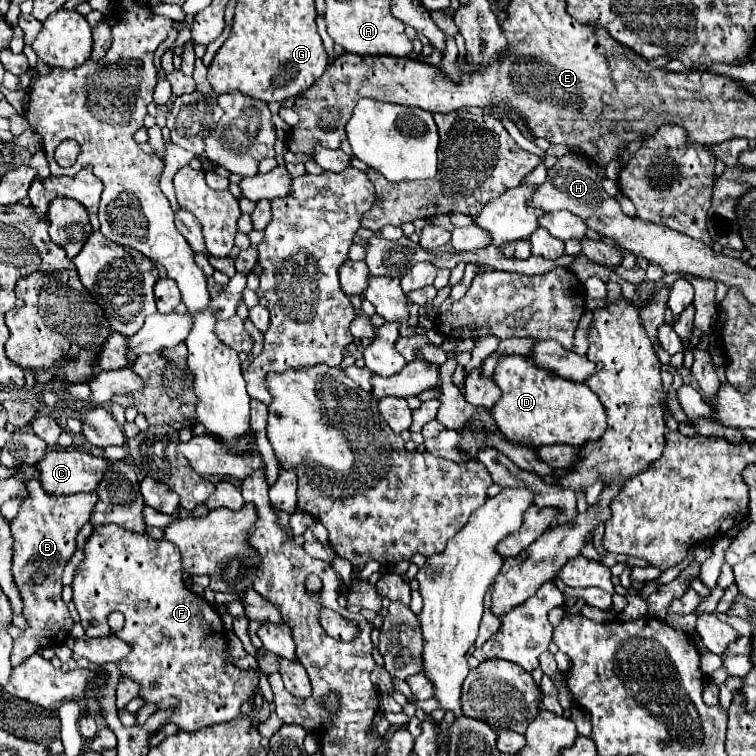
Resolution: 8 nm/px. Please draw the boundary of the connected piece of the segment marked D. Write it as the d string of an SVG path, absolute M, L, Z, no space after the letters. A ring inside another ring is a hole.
M505 356L497 362L493 372L493 382L501 390L501 398L493 406L491 414L501 434L513 444L539 448L545 444L569 444L585 446L587 442L597 442L607 428L605 408L597 402L597 394L589 386L573 380L549 374L521 356Z

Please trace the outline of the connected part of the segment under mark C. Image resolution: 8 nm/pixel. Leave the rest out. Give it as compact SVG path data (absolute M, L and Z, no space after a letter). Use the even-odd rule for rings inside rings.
M51 450L41 458L41 462L35 464L39 476L37 482L41 488L49 494L77 494L77 492L95 492L97 482L105 474L107 460L95 458L93 454L79 452L79 450Z

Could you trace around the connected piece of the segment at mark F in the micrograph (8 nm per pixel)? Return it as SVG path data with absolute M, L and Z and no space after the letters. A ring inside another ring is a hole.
M107 524L93 530L83 554L85 558L77 566L71 584L73 604L81 616L81 626L91 638L115 636L131 646L129 656L119 662L119 672L121 678L131 678L139 684L139 698L143 698L145 704L155 704L159 710L171 710L167 724L175 724L177 730L183 732L235 720L241 714L241 706L255 696L259 672L243 670L233 664L219 612L201 596L187 590L181 580L181 554L177 554L177 546L167 540L155 540L147 534L137 534L115 524ZM115 610L125 616L125 626L117 632L113 632L107 624L107 616Z

